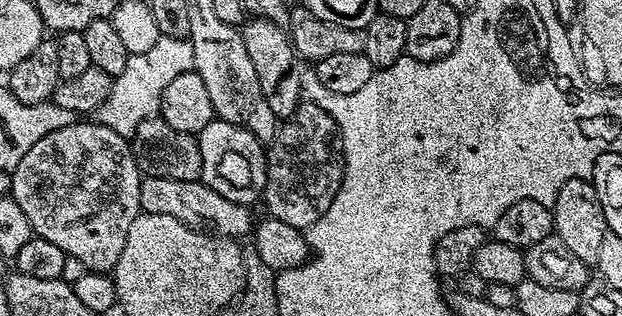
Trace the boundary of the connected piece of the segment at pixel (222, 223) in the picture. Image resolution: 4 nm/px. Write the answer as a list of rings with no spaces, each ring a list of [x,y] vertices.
[[[145,177],[140,185],[140,205],[142,211],[148,213],[164,213],[164,217],[176,217],[184,225],[194,231],[202,231],[206,235],[221,235],[224,239],[241,240],[241,235],[249,236],[256,226],[256,218],[249,206],[236,201],[228,201],[228,197],[220,197],[208,185],[199,180],[168,181],[164,177]]]

